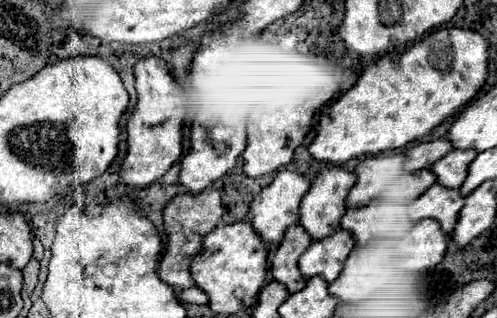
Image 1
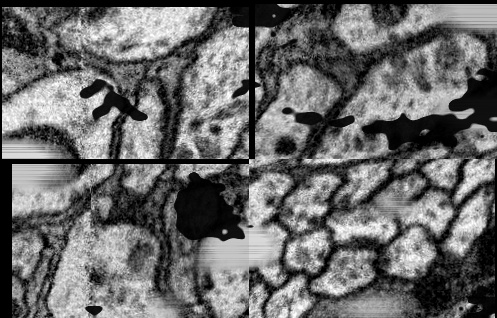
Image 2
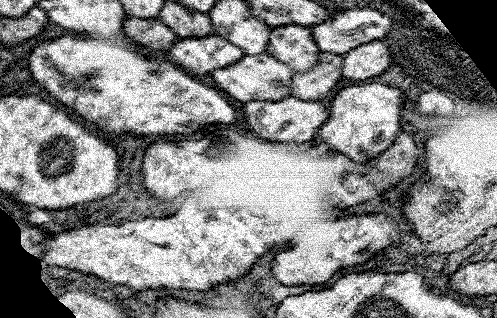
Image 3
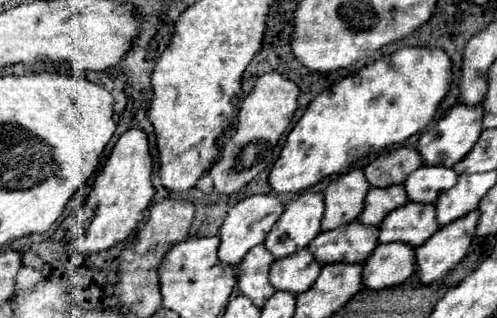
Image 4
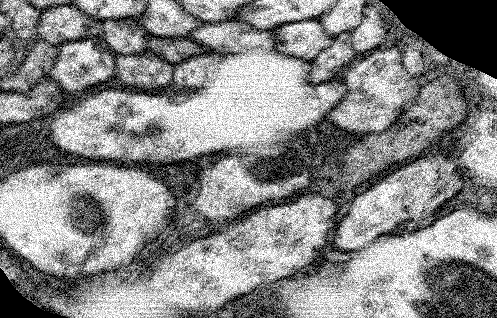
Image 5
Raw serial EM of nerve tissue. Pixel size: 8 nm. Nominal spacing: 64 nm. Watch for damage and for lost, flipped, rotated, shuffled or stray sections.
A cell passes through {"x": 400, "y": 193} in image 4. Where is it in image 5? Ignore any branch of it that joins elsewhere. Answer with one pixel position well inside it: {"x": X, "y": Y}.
{"x": 174, "y": 50}

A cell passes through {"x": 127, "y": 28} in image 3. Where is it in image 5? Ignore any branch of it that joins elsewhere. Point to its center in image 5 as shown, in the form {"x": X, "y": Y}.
{"x": 152, "y": 70}

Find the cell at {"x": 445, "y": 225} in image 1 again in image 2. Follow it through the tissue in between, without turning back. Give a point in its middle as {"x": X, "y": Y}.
{"x": 433, "y": 209}

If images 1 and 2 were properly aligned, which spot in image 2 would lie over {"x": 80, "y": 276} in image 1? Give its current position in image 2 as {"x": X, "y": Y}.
{"x": 89, "y": 282}

